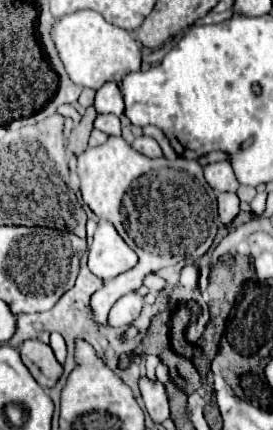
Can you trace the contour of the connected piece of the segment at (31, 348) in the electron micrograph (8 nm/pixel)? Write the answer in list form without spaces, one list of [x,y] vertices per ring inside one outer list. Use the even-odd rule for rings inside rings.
[[[33,339],[33,341],[25,341],[19,351],[25,367],[41,387],[53,387],[57,383],[63,369],[57,363],[49,345]]]

